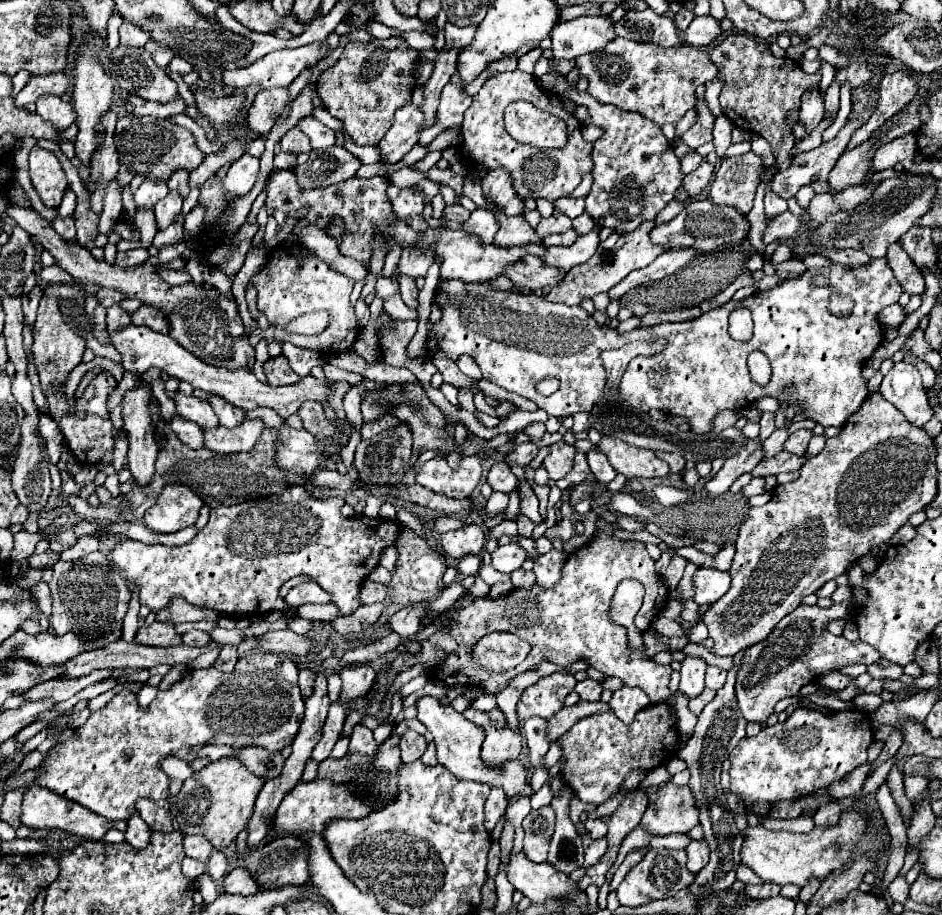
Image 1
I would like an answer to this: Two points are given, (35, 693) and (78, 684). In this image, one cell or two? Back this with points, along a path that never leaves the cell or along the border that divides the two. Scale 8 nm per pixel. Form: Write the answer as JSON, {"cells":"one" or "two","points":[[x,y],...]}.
{"cells":"one","points":[[57,685]]}

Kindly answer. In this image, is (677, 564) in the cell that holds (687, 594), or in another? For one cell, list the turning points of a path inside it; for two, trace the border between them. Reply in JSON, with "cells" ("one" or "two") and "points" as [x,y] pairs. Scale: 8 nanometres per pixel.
{"cells":"two","points":[[674,592],[689,563]]}

